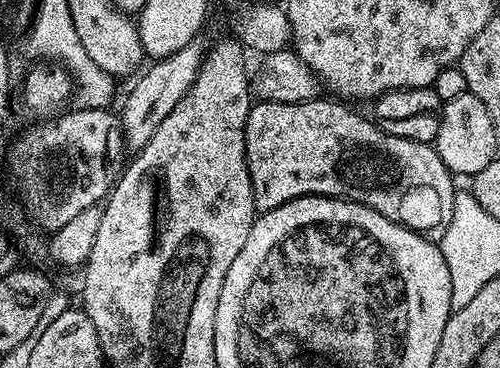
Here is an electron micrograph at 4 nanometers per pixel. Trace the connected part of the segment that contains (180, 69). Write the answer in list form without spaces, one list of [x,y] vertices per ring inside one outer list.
[[[201,39],[192,40],[177,54],[164,56],[155,61],[137,77],[136,83],[127,94],[122,110],[119,109],[120,128],[124,131],[123,145],[130,149],[131,153],[137,153],[144,149],[146,143],[154,136],[155,130],[174,106],[188,93],[190,86],[196,81],[197,72],[201,68],[201,62],[206,55],[206,46]]]

